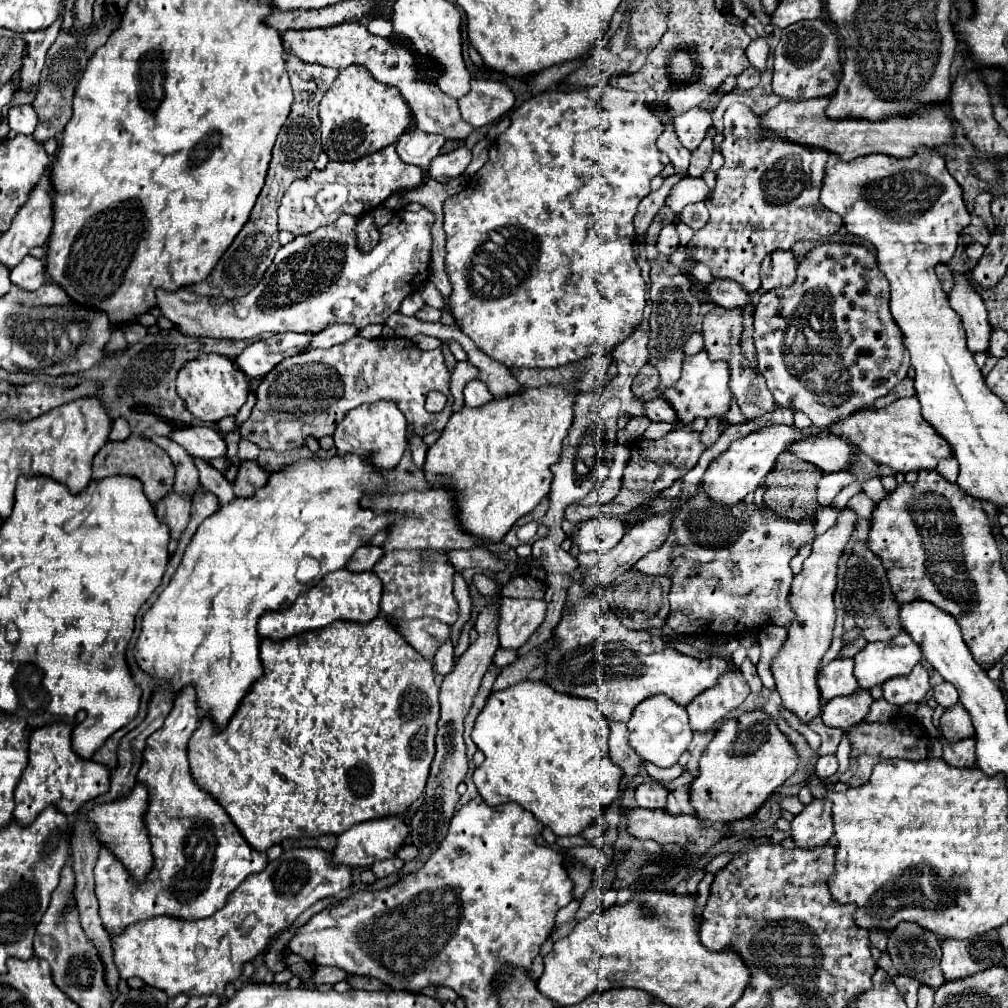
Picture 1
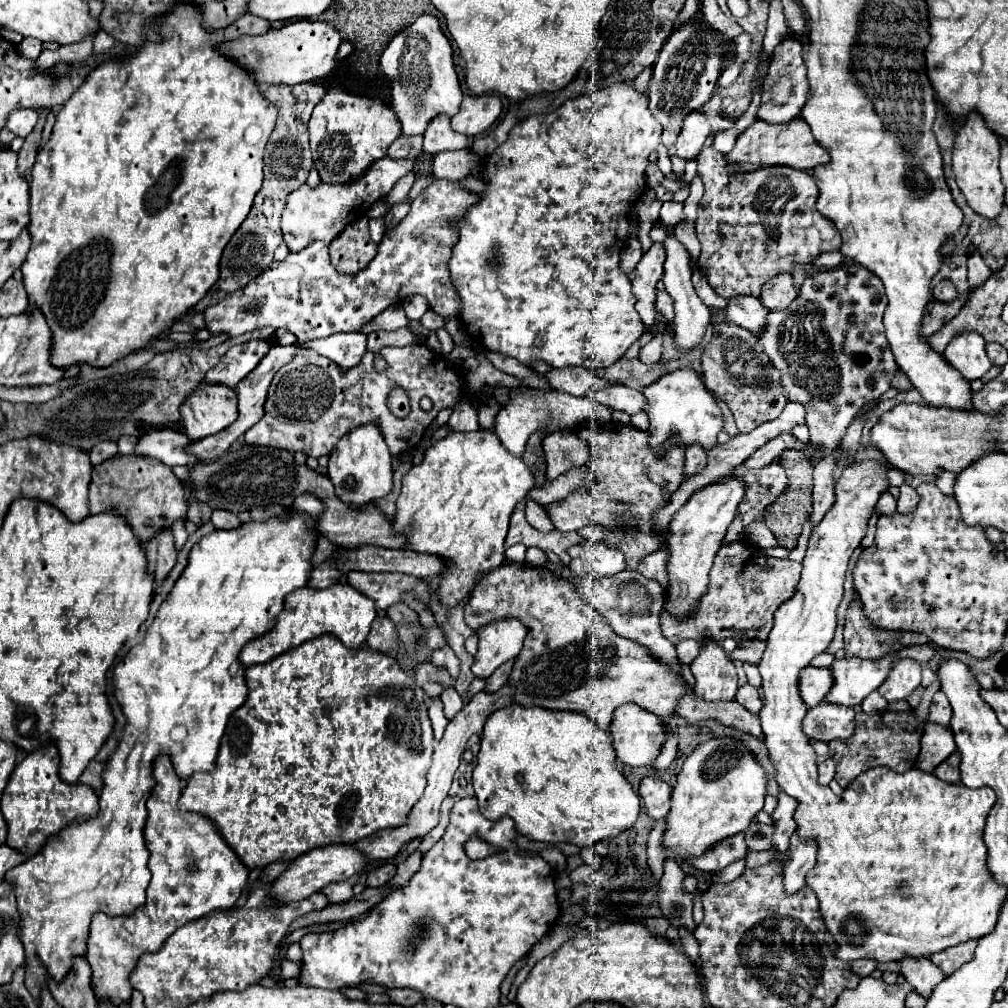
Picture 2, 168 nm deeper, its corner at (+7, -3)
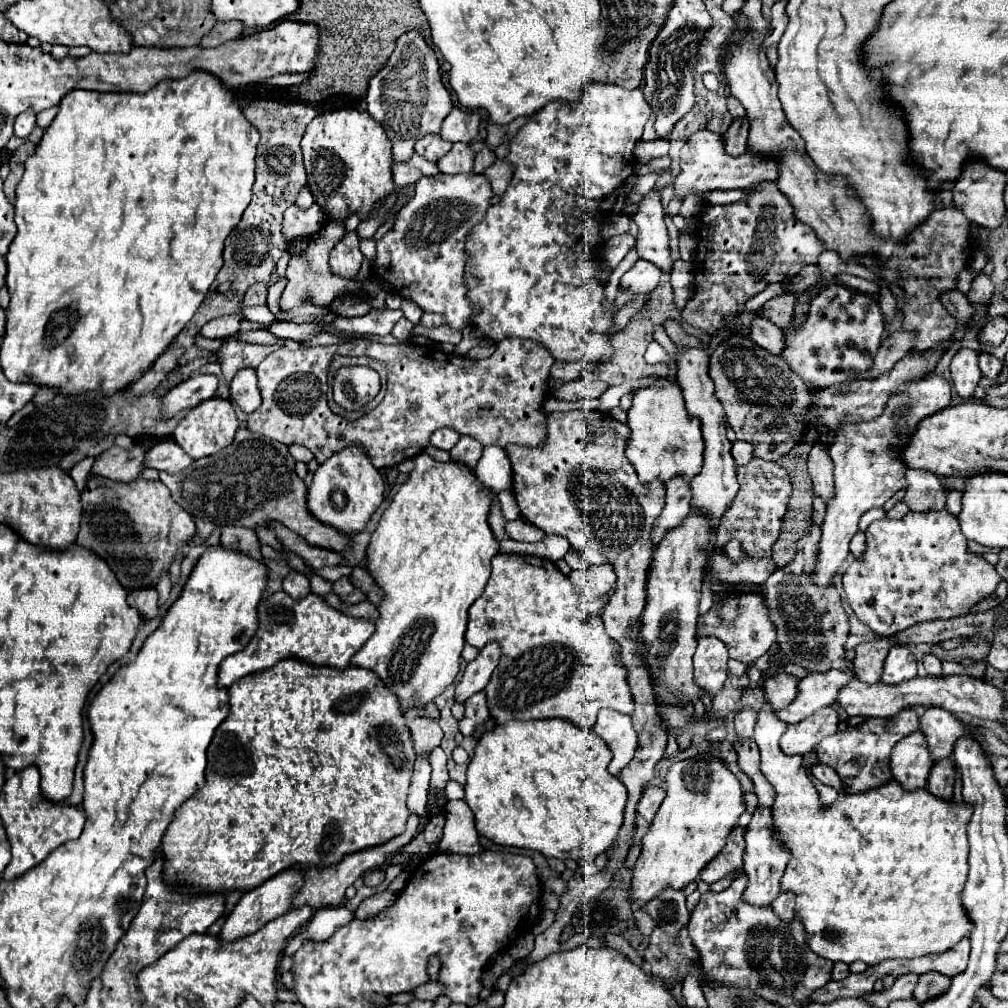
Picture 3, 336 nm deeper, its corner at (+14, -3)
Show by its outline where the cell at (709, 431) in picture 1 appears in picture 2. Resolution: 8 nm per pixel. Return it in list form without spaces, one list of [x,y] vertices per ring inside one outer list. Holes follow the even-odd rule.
[[[691,445],[685,451],[685,475],[695,475],[695,471],[701,471],[707,463],[707,453],[701,449],[701,445]]]

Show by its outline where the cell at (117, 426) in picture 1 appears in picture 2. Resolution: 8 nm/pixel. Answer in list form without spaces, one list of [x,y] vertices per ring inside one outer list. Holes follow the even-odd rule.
[[[101,441],[89,451],[89,457],[91,457],[93,465],[105,461],[107,457],[115,457],[115,455],[117,455],[117,441]]]

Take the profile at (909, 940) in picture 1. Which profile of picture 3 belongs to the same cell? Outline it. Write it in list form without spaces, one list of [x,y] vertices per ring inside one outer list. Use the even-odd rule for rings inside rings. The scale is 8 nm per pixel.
[[[924,973],[924,975],[920,975],[920,981],[914,989],[914,999],[918,1003],[922,1003],[930,997],[938,997],[938,993],[942,993],[942,989],[946,989],[946,985],[950,985],[950,977],[940,975],[940,973]]]

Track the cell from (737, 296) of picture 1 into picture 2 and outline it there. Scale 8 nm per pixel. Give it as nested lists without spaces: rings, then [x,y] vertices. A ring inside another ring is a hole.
[[[731,297],[727,299],[725,307],[727,321],[749,329],[753,335],[759,335],[759,331],[763,329],[767,313],[769,309],[765,309],[765,305],[761,305],[757,297]]]

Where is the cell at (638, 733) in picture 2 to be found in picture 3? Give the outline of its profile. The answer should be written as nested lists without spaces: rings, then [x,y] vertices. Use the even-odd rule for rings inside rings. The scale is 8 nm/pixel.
[[[600,709],[596,725],[592,727],[592,733],[602,737],[602,741],[614,753],[608,765],[608,771],[612,775],[618,775],[622,771],[622,765],[626,765],[630,757],[634,757],[634,751],[638,745],[638,737],[636,737],[630,717],[614,709]]]

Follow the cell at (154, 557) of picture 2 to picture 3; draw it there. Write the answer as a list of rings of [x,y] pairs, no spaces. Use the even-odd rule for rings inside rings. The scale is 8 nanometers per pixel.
[[[156,589],[130,591],[128,605],[134,607],[142,619],[154,619],[158,615],[158,593],[156,593]]]

